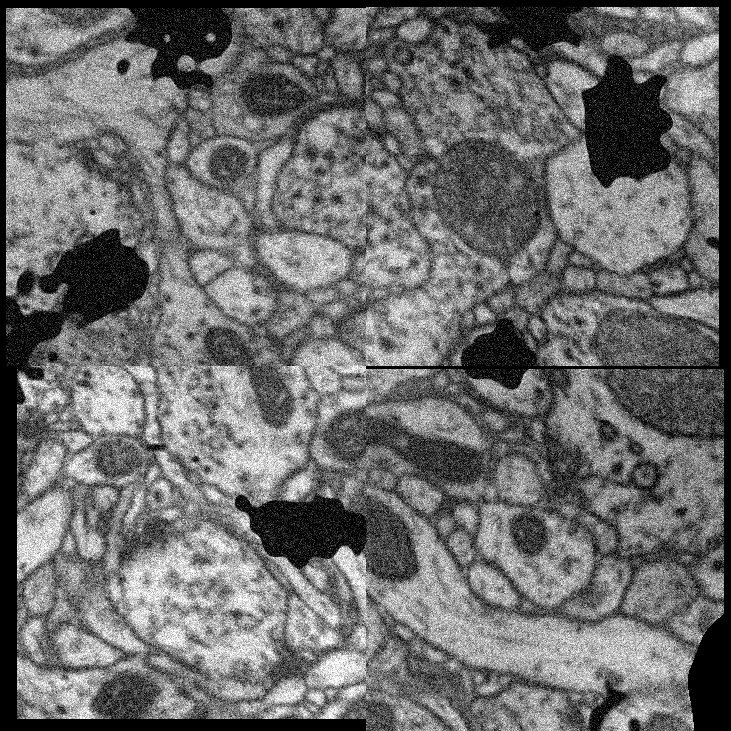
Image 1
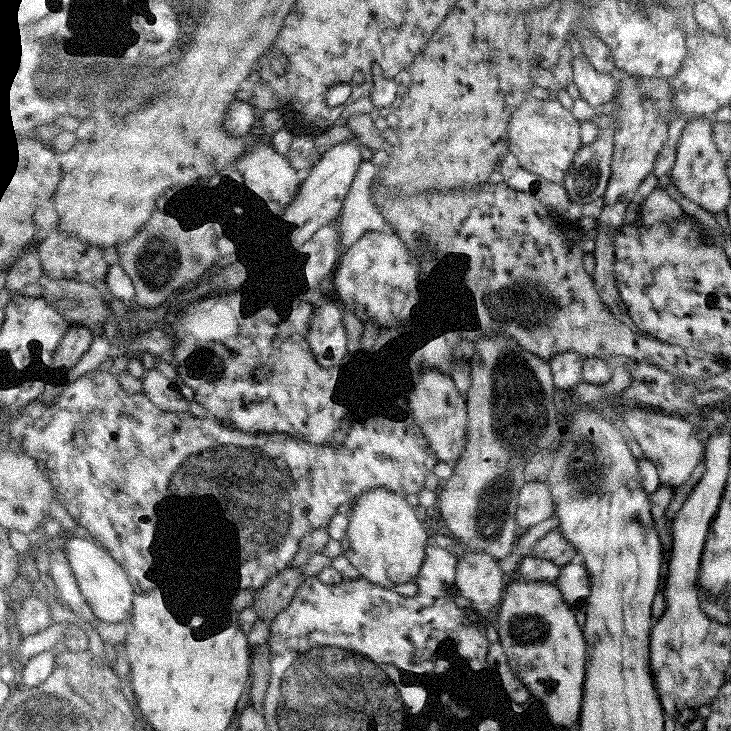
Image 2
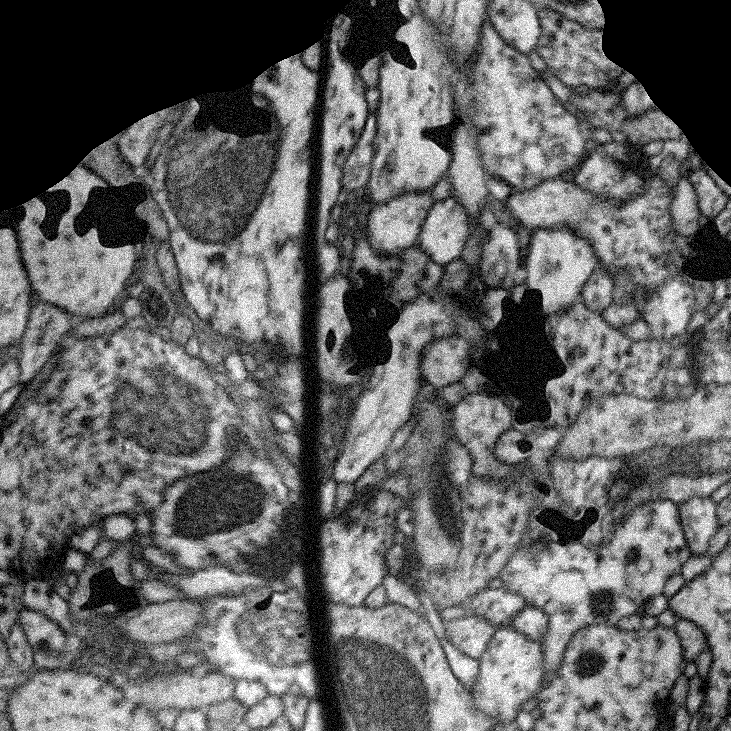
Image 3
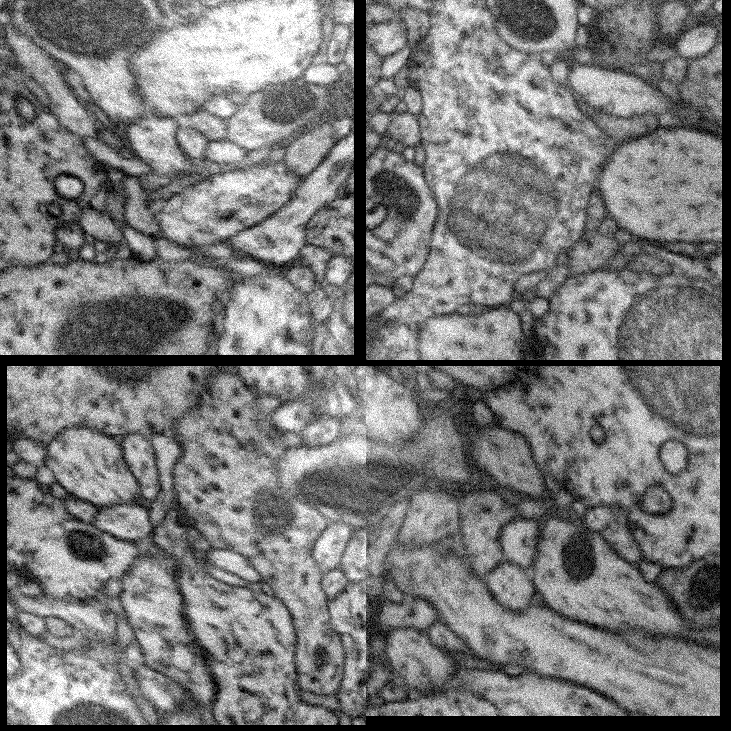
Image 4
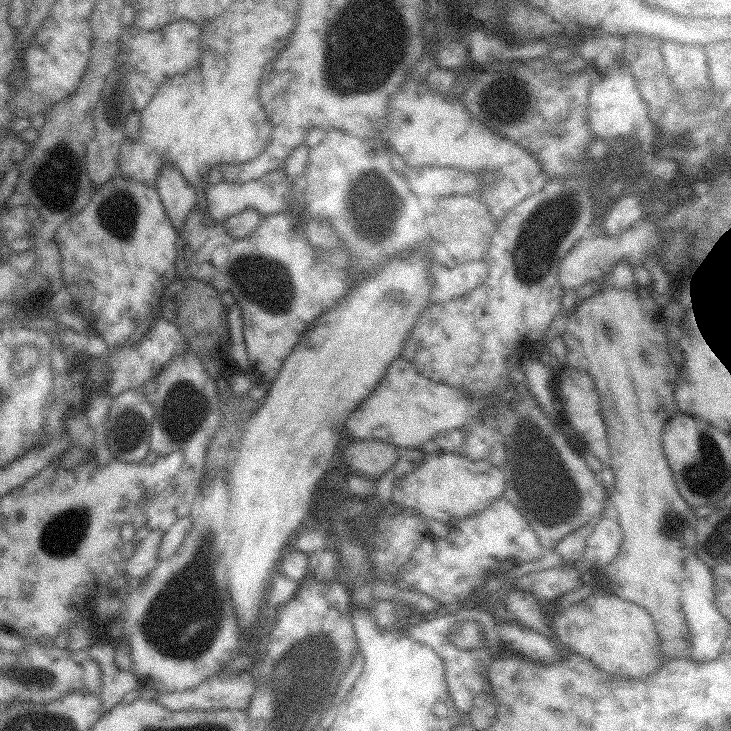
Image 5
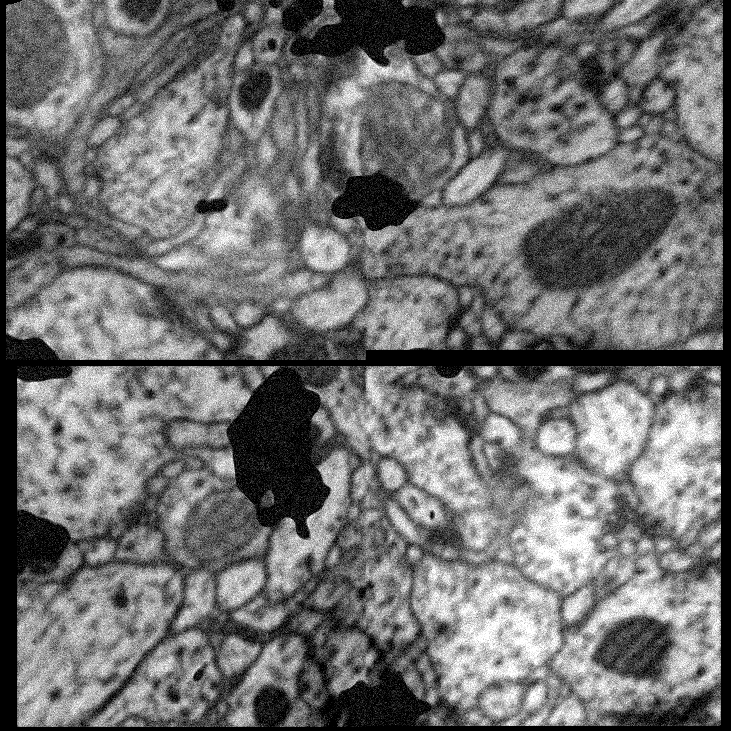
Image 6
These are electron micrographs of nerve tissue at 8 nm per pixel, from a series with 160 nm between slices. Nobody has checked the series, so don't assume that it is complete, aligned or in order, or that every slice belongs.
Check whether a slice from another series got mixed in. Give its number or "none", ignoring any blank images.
5

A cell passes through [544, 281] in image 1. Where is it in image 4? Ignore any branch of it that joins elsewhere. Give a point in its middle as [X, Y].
[593, 251]

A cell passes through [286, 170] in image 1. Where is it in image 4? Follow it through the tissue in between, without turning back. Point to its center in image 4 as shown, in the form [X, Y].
[401, 245]

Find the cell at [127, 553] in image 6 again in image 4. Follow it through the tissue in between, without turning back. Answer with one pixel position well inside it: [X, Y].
[613, 522]

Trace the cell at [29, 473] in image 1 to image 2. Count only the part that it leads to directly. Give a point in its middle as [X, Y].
[597, 89]

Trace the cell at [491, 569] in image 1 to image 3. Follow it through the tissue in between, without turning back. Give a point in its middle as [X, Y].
[443, 233]

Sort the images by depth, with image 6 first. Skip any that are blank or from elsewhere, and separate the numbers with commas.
6, 3, 4, 2, 1

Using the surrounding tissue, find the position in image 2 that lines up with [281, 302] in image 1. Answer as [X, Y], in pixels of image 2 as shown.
[368, 307]

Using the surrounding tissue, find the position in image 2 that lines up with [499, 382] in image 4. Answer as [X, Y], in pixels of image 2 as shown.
[414, 549]

